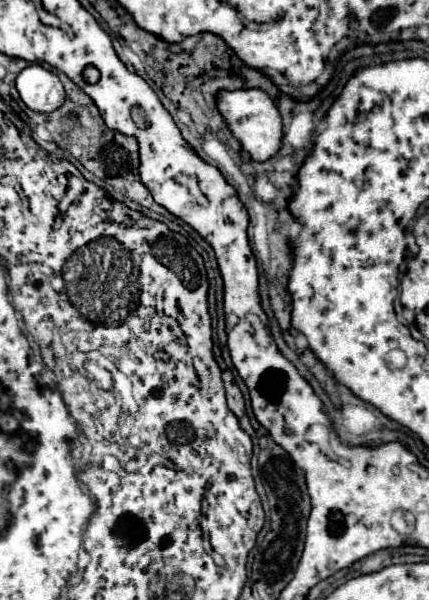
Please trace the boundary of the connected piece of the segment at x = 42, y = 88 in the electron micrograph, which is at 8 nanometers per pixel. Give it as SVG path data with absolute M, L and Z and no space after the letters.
M31 64L19 72L17 90L21 100L37 112L53 112L65 102L65 90L57 74L39 64Z

